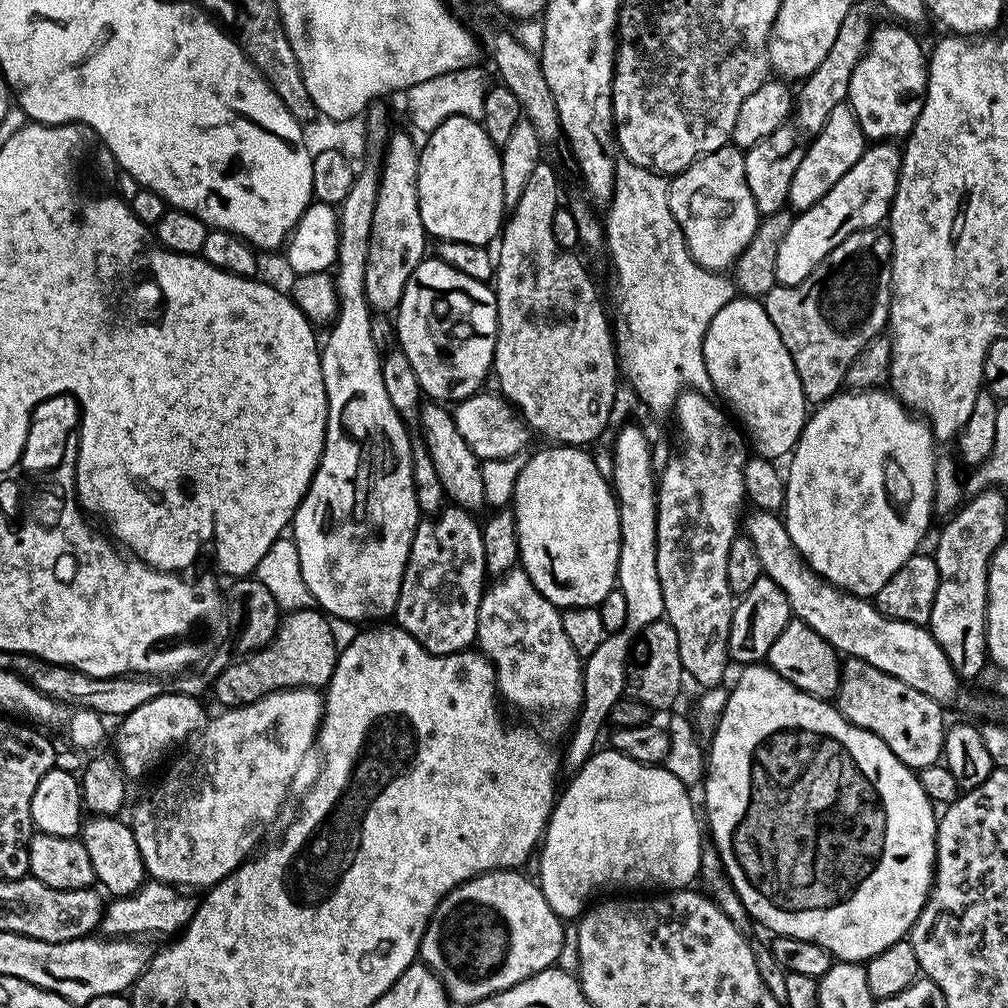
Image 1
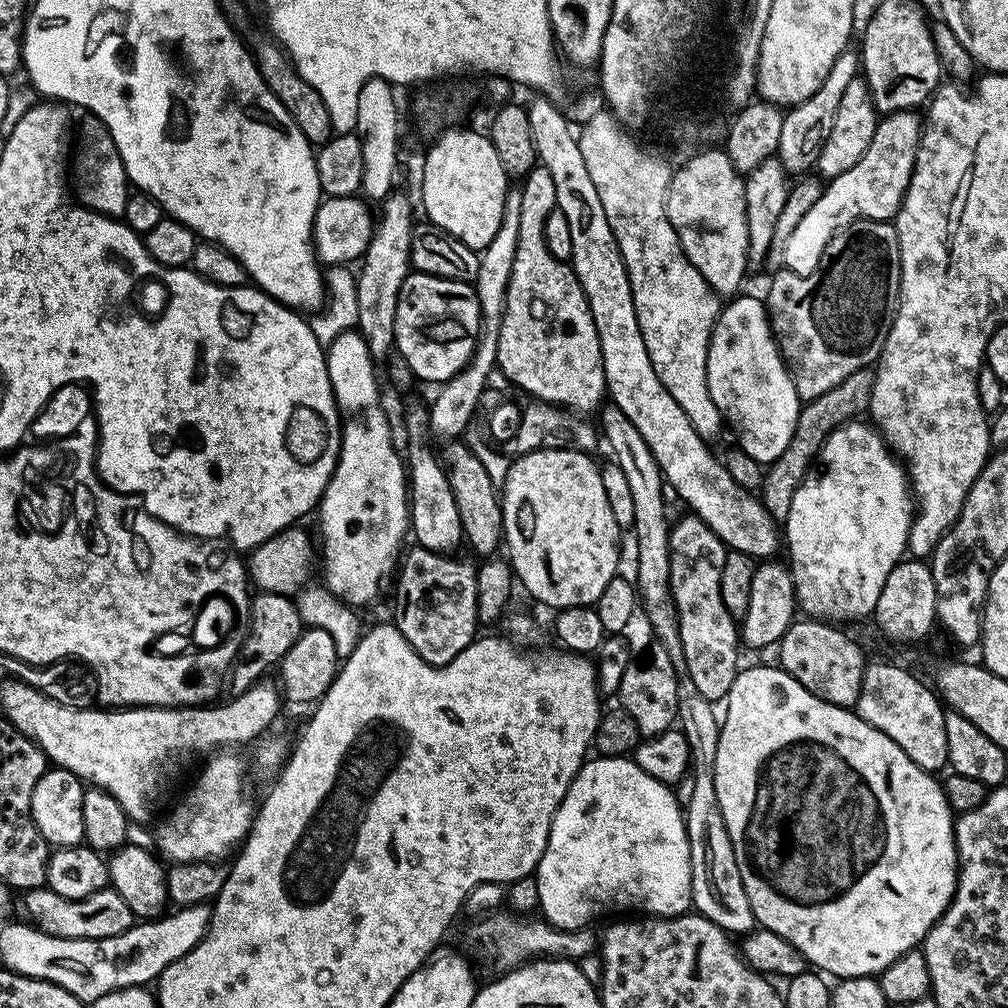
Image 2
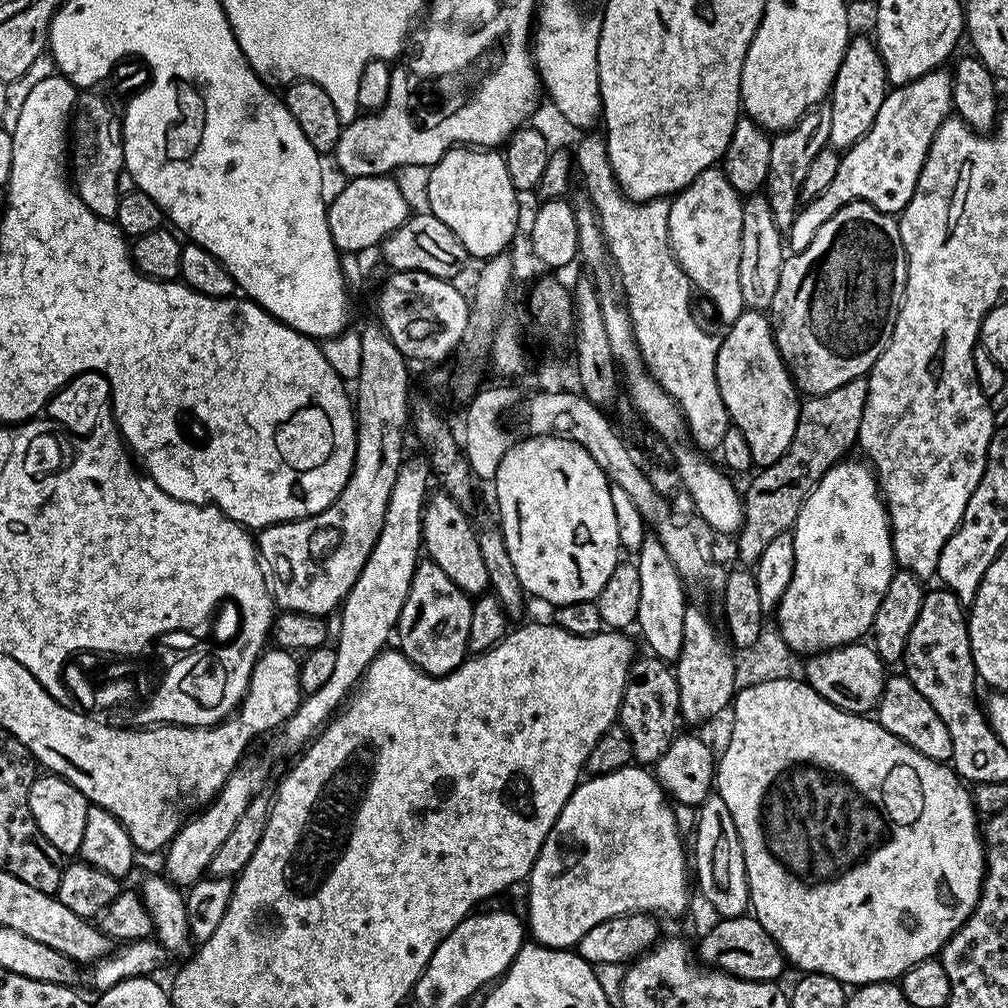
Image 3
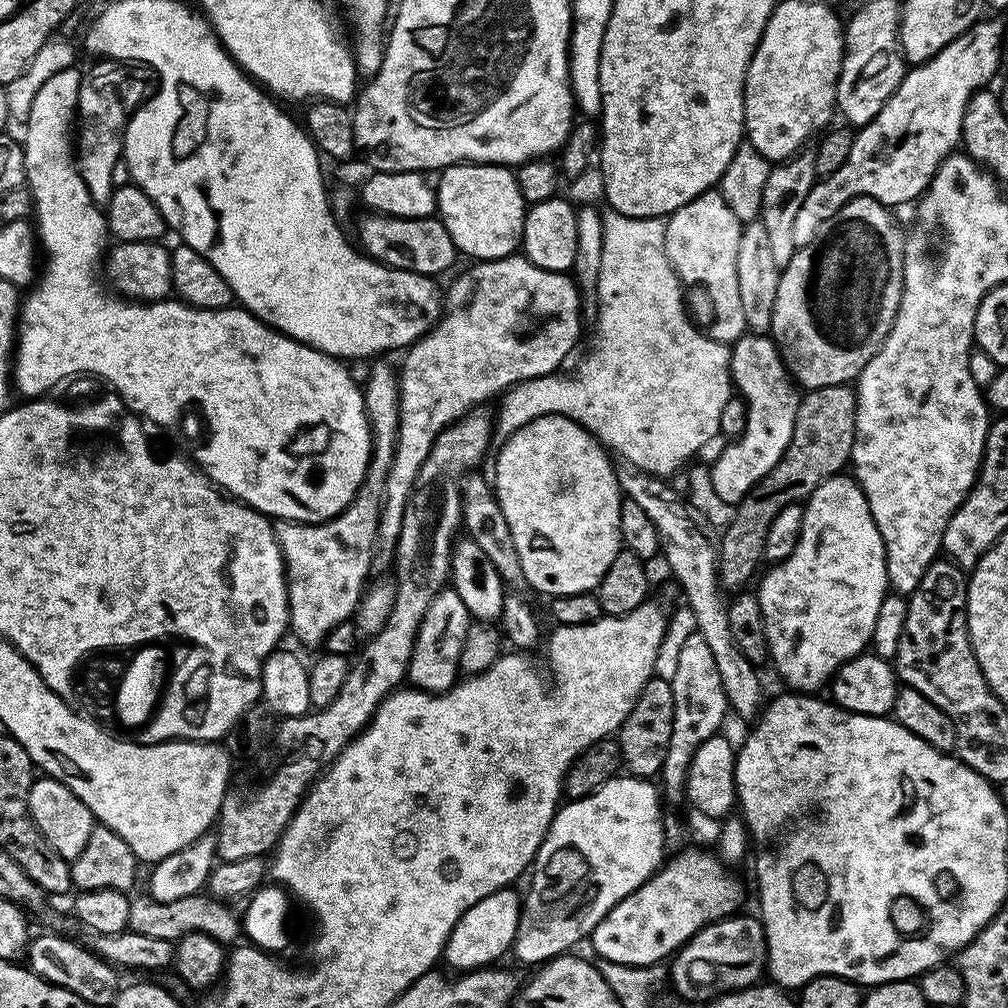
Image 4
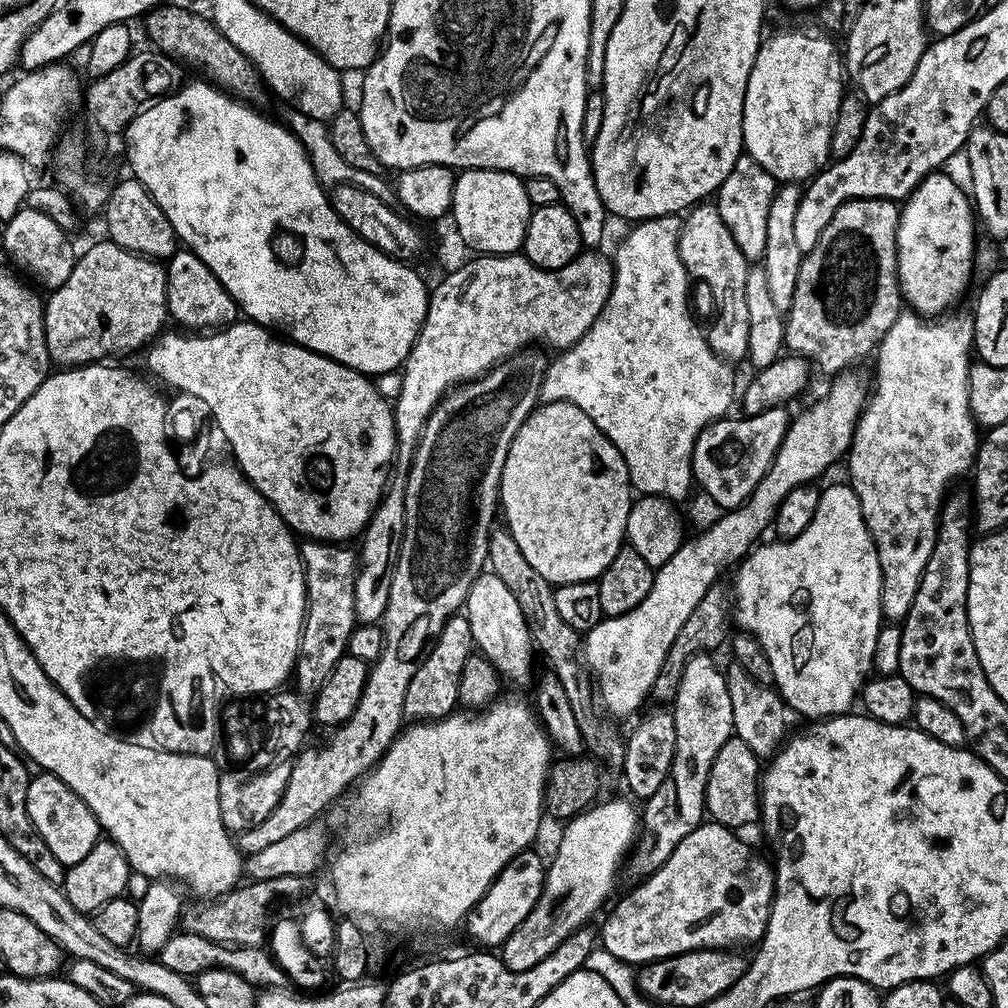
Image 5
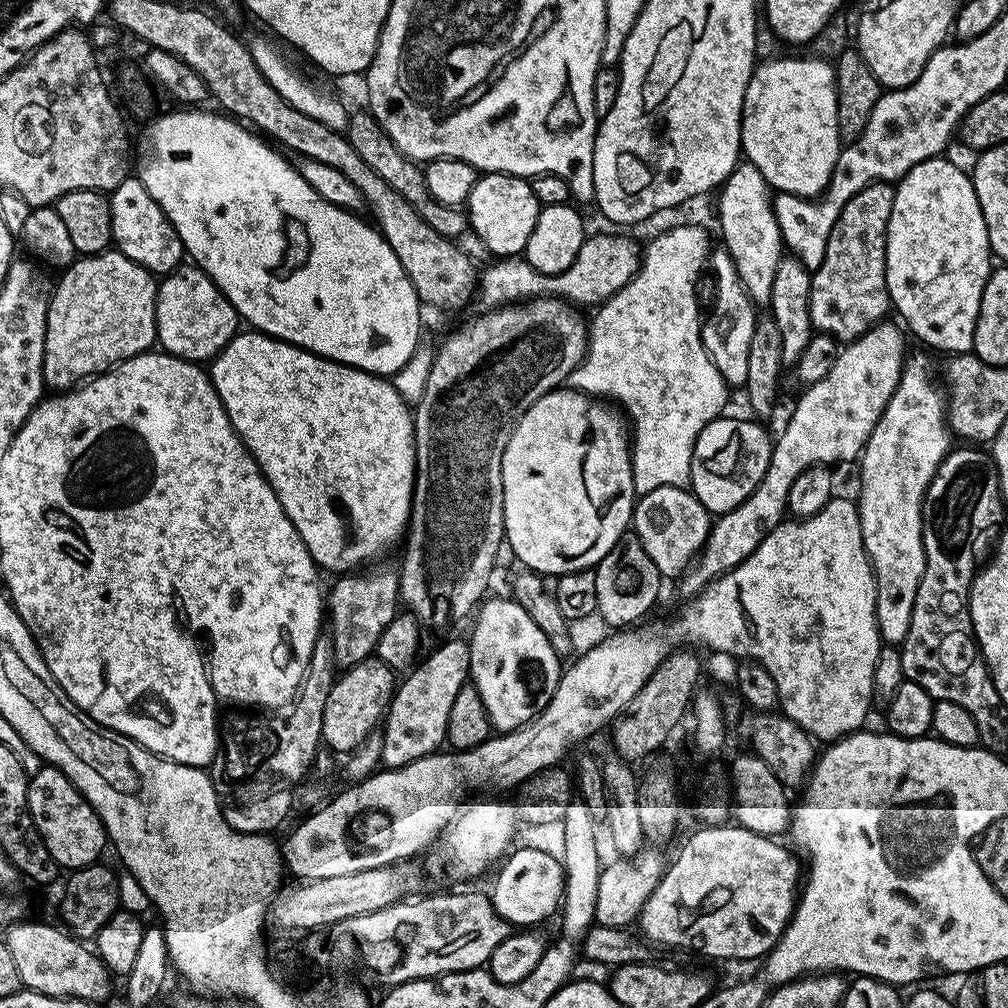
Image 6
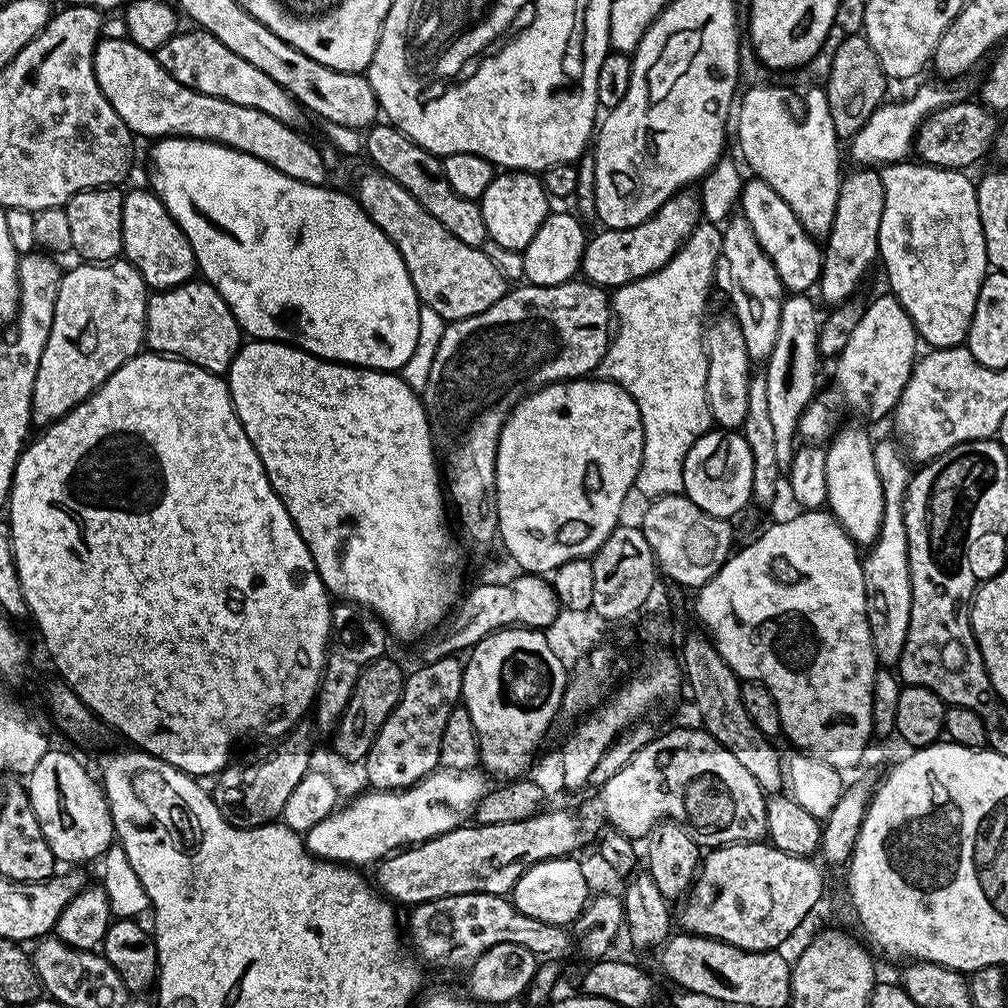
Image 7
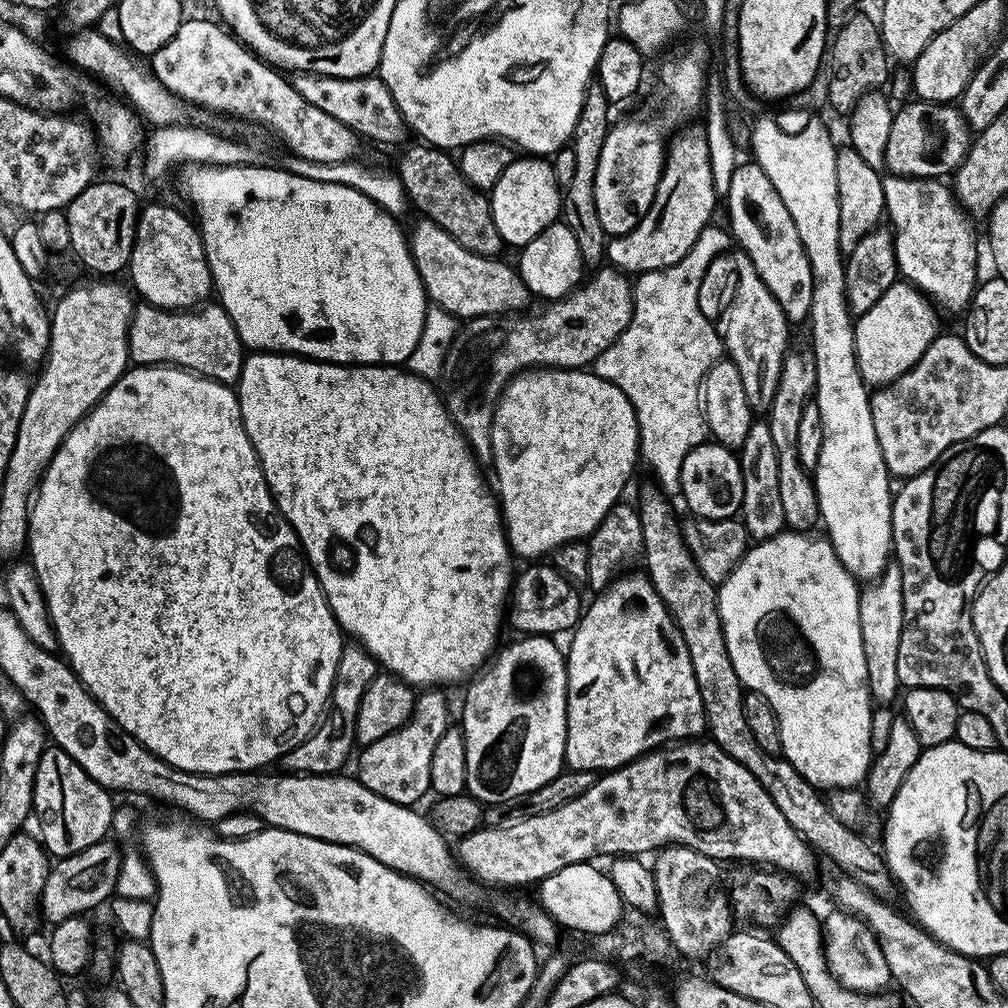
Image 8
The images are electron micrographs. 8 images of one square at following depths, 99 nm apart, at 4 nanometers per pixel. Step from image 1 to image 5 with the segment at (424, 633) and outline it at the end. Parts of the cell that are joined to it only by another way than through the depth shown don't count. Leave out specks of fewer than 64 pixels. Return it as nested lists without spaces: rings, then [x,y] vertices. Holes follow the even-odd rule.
[[[467,615],[451,616],[446,622],[446,626],[442,626],[439,636],[429,647],[427,658],[422,662],[422,666],[418,666],[418,674],[414,674],[414,678],[406,690],[404,715],[409,721],[443,720],[445,716],[450,716],[457,711],[458,682],[462,678],[462,670],[473,652],[472,631]]]

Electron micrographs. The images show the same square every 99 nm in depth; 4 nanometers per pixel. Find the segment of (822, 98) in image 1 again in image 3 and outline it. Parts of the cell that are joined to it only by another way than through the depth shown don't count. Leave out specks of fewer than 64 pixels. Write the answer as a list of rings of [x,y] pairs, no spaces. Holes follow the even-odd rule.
[[[817,106],[800,119],[793,128],[772,136],[770,146],[770,170],[768,182],[762,192],[770,202],[770,211],[774,214],[774,222],[781,230],[792,227],[796,213],[802,207],[800,195],[802,194],[802,181],[810,170],[810,161],[818,150],[829,147],[830,138],[830,107]]]

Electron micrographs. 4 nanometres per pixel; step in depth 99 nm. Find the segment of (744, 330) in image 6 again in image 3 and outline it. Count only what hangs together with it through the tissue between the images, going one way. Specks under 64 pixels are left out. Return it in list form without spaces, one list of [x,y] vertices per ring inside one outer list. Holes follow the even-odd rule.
[[[719,167],[698,174],[690,186],[671,197],[668,206],[668,241],[672,253],[693,289],[716,307],[724,326],[733,324],[746,310],[742,302],[742,286],[738,282],[743,209],[741,193],[730,186]]]

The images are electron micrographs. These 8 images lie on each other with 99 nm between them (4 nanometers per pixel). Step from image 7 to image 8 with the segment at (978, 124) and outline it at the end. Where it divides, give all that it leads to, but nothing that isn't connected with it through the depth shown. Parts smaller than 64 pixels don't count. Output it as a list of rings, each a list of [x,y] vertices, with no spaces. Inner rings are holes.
[[[919,98],[901,104],[904,105],[900,109],[898,107],[895,109],[892,125],[886,138],[884,168],[893,176],[914,176],[918,180],[951,177],[956,169],[963,164],[968,153],[968,146],[974,139],[959,107],[952,104],[931,104]]]

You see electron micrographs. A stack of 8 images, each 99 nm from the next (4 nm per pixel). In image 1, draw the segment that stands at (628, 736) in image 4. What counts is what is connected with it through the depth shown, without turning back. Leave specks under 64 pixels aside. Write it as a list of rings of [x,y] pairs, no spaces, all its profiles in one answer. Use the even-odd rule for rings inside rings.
[[[664,618],[654,621],[652,625],[646,625],[631,641],[628,668],[625,670],[625,693],[631,699],[642,702],[649,710],[668,708],[679,698],[680,683],[683,680],[686,680],[686,673],[682,666],[682,658],[678,654],[678,634],[674,634],[674,626],[670,626]]]

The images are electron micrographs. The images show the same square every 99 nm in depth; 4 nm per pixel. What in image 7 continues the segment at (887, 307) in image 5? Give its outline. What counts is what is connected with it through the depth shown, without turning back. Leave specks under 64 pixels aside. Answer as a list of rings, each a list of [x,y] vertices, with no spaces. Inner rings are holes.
[[[860,166],[843,177],[840,182],[840,193],[834,210],[834,222],[828,232],[826,243],[823,245],[824,265],[820,271],[820,283],[818,285],[819,299],[825,300],[828,306],[837,306],[845,300],[853,299],[860,288],[860,283],[868,276],[868,271],[878,260],[880,247],[878,246],[878,226],[882,226],[882,210],[884,209],[884,191],[882,190],[882,178],[879,171],[872,166]]]

